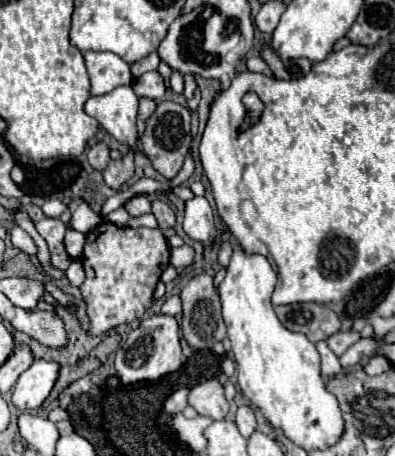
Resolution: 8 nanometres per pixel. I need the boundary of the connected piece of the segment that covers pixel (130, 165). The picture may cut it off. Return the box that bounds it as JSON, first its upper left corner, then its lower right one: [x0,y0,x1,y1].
[102,150,135,189]

